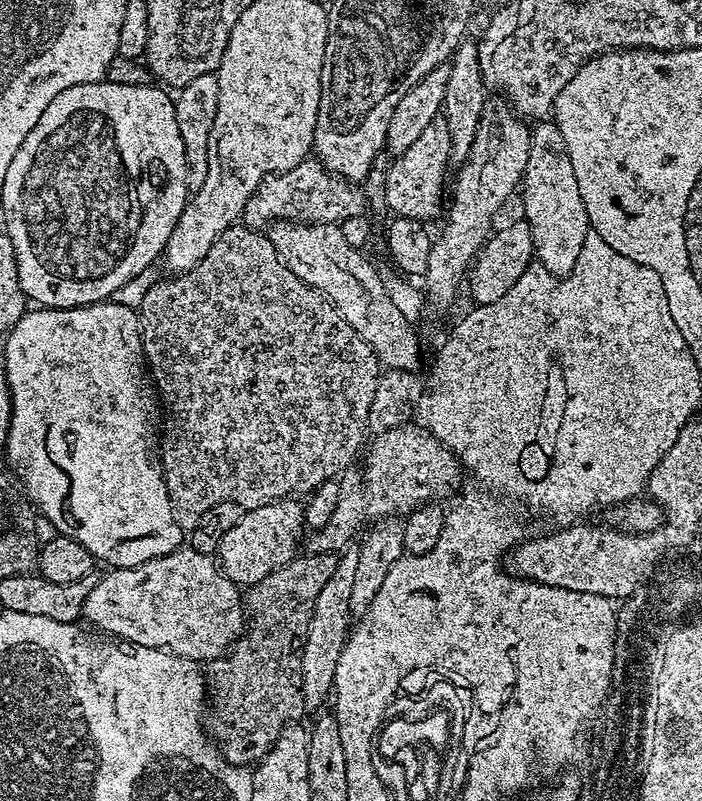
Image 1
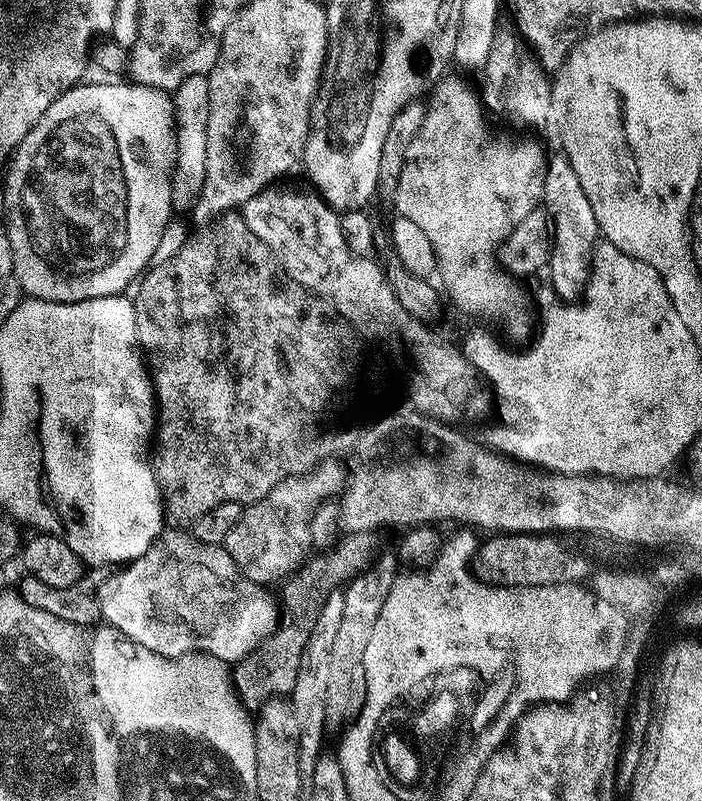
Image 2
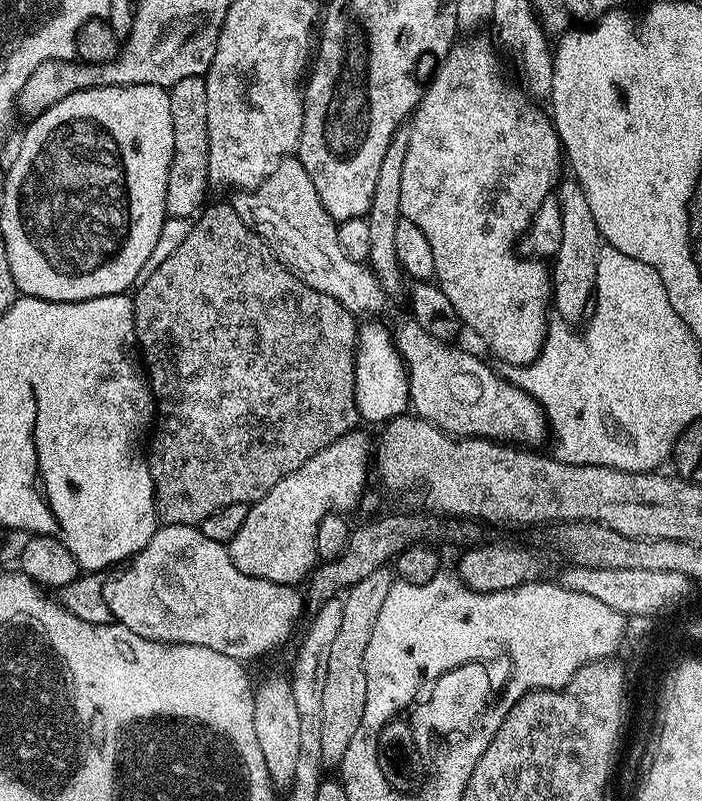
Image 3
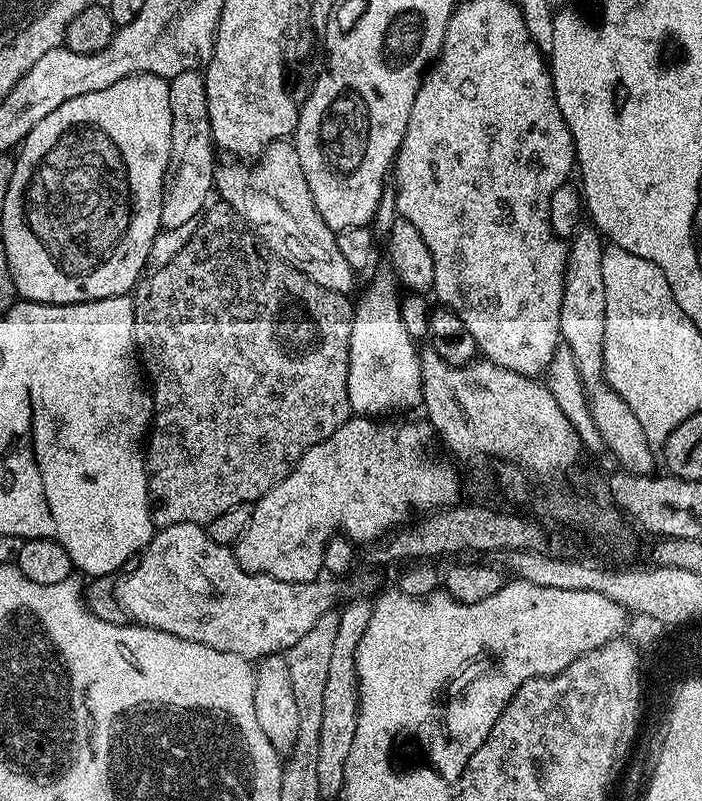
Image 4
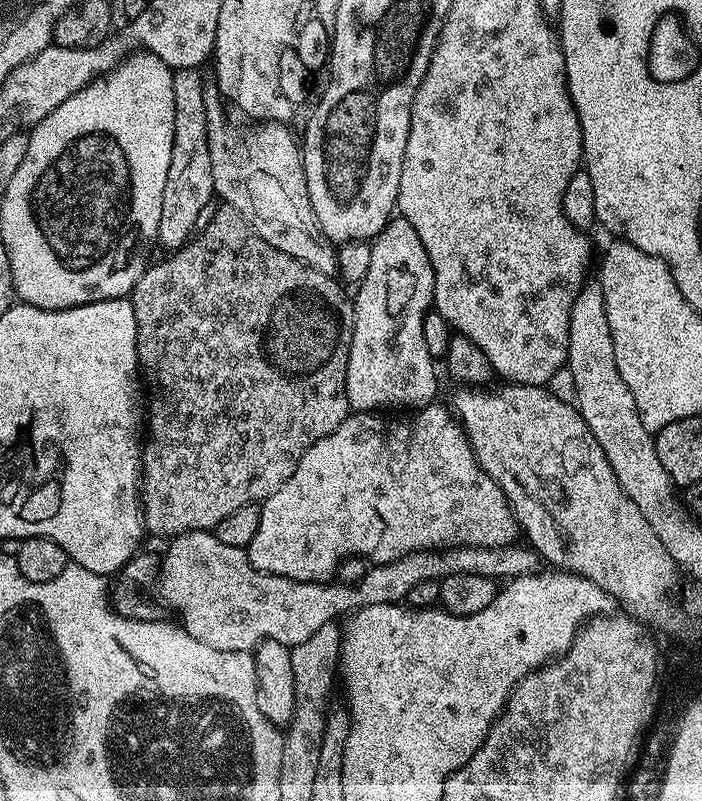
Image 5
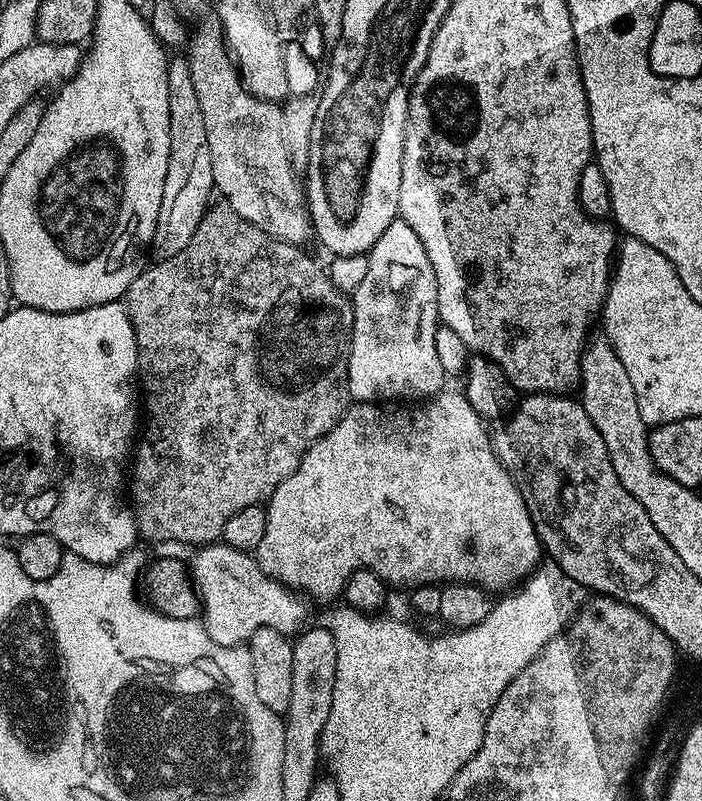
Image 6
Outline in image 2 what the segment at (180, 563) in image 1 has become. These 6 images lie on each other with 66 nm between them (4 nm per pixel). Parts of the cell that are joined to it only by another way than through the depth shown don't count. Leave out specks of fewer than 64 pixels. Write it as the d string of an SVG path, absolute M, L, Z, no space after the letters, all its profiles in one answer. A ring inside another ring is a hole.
M184 530L165 531L153 542L150 550L138 559L125 563L121 572L113 571L102 582L96 600L107 627L116 629L138 646L154 650L163 656L186 656L189 652L203 652L225 662L239 662L259 649L260 643L272 634L278 623L278 606L271 600L267 587L248 580L236 569L236 564L224 547L203 544Z

